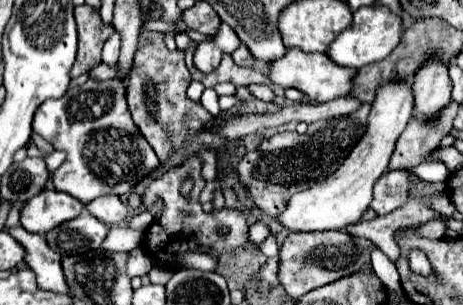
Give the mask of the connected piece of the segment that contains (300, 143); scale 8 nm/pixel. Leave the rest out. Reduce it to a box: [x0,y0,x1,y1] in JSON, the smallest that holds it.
[237,107,369,215]

